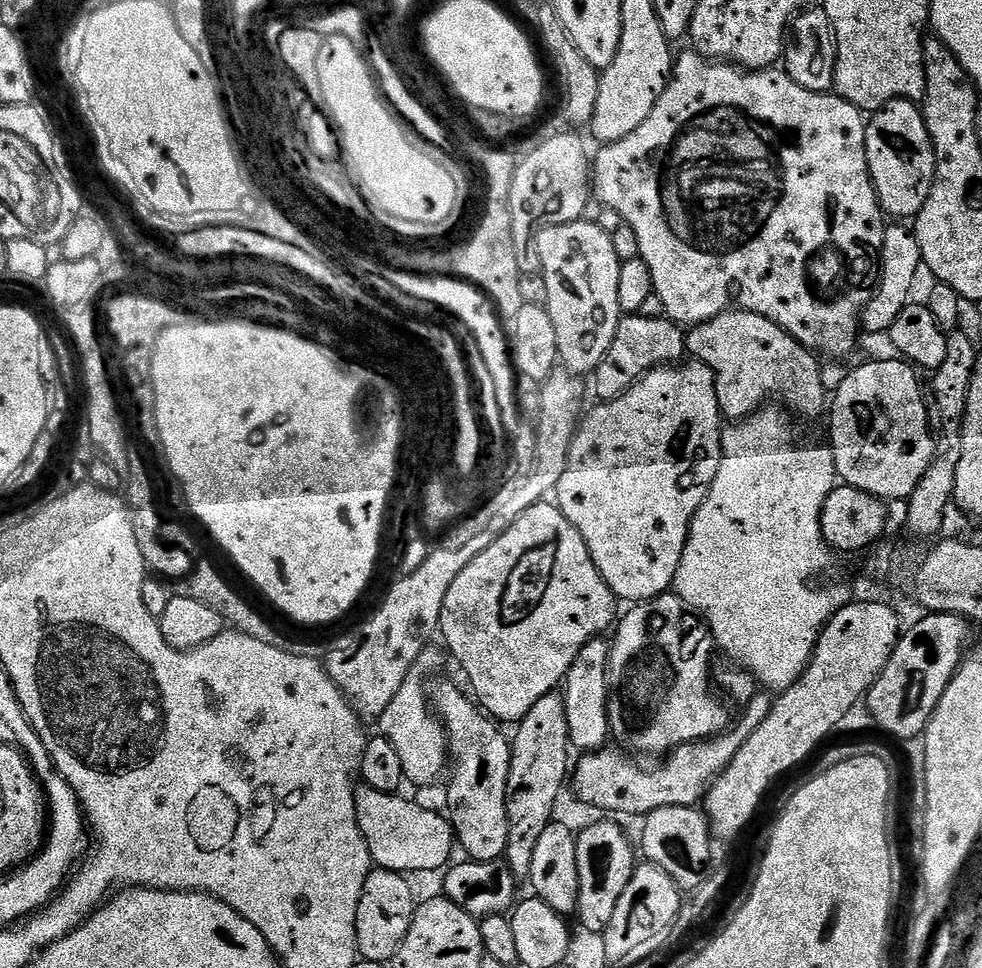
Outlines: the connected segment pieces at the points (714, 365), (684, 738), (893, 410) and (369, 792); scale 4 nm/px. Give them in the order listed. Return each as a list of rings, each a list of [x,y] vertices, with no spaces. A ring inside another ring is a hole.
[[[729,310],[718,314],[712,320],[707,320],[704,324],[695,325],[687,333],[686,352],[689,357],[705,364],[715,374],[718,406],[729,421],[735,422],[749,416],[767,401],[764,400],[767,396],[777,396],[781,400],[779,403],[789,413],[797,412],[808,420],[818,419],[823,412],[825,415],[826,393],[822,386],[822,364],[817,353],[799,344],[790,333],[782,330],[782,326],[770,322],[770,318],[762,314]]]
[[[674,594],[633,603],[625,616],[623,613],[615,629],[616,637],[611,637],[608,654],[608,731],[611,739],[629,754],[660,758],[683,744],[715,738],[729,727],[727,706],[714,693],[708,692],[708,655],[714,652],[708,625],[696,614],[676,616],[676,608],[680,607],[680,600]]]
[[[895,358],[896,360],[872,360],[869,364],[860,364],[857,368],[853,367],[848,373],[846,382],[842,382],[842,386],[831,397],[830,400],[830,416],[832,412],[832,441],[830,447],[834,454],[834,462],[836,463],[837,477],[847,487],[857,488],[866,494],[876,496],[885,502],[893,502],[892,500],[907,501],[908,497],[914,494],[914,490],[918,486],[918,482],[922,482],[922,478],[926,474],[926,470],[930,466],[930,462],[936,457],[937,441],[932,441],[932,428],[928,425],[928,412],[930,416],[930,404],[926,399],[926,388],[920,385],[921,373],[917,371],[913,365],[909,364],[903,358]]]
[[[361,783],[356,790],[356,817],[375,867],[401,874],[439,873],[453,859],[454,833],[447,815],[439,816],[434,809],[407,800],[404,794],[374,790],[369,784]]]

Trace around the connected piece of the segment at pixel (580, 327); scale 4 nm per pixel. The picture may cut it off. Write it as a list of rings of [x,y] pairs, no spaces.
[[[582,219],[541,228],[534,237],[534,252],[544,271],[544,296],[558,338],[559,363],[581,377],[595,373],[606,358],[620,325],[618,274],[621,261],[614,251],[612,233]]]

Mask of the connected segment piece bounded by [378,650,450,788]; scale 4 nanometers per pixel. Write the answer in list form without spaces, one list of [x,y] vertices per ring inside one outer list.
[[[425,650],[412,667],[412,673],[402,682],[402,690],[394,694],[394,702],[386,706],[378,721],[379,735],[385,736],[398,753],[402,761],[402,774],[410,785],[417,784],[420,788],[428,788],[440,775],[446,772],[446,765],[450,760],[448,751],[448,733],[440,723],[440,717],[430,707],[430,692],[424,688],[424,679],[440,664],[440,656],[433,650]]]

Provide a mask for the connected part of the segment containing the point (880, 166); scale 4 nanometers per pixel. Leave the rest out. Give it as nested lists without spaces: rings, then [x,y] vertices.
[[[892,100],[871,113],[866,124],[866,158],[881,209],[889,217],[896,216],[892,218],[915,218],[926,206],[936,177],[936,151],[917,101]]]

